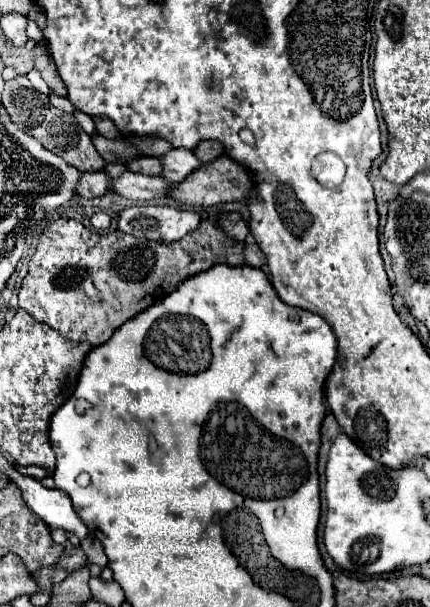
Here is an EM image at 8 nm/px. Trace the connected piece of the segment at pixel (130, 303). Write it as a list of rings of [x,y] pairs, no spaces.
[[[216,215],[202,221],[202,227],[196,233],[190,233],[188,237],[174,241],[174,243],[152,243],[154,251],[150,253],[150,241],[148,239],[136,239],[130,235],[124,235],[120,231],[98,235],[84,227],[76,219],[60,217],[52,221],[44,233],[40,235],[38,247],[30,259],[28,273],[22,281],[18,301],[24,311],[28,311],[36,321],[42,321],[62,333],[70,341],[88,341],[92,347],[98,347],[106,343],[112,333],[124,325],[128,319],[136,317],[150,305],[162,301],[168,293],[172,293],[182,281],[188,277],[206,271],[214,267],[216,263],[226,265],[244,265],[244,243],[234,241],[228,237],[218,221]]]

